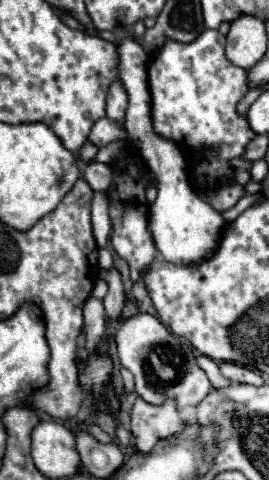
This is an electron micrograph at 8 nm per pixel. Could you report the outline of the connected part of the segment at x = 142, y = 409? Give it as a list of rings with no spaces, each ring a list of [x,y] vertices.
[[[141,396],[135,400],[131,412],[131,434],[139,452],[149,454],[159,440],[177,436],[183,432],[185,420],[179,416],[179,408],[173,398],[155,406],[145,402]]]

